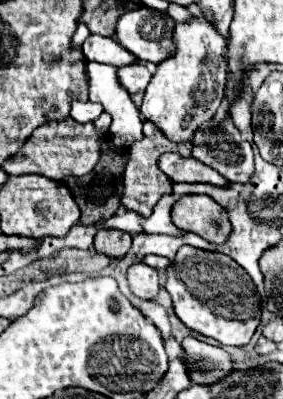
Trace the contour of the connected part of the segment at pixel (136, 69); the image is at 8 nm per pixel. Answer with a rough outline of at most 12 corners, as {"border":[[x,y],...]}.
{"border":[[142,64],[118,68],[129,94],[144,91],[150,72]]}

